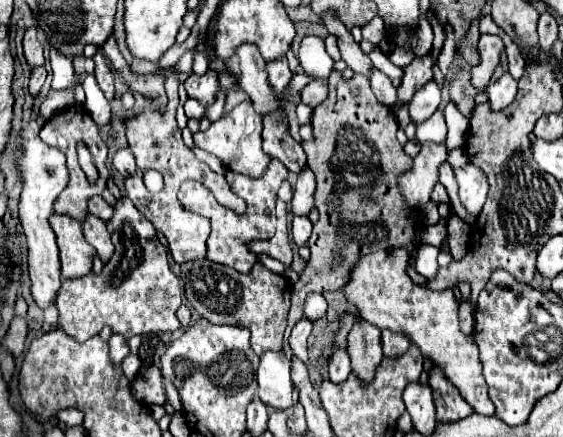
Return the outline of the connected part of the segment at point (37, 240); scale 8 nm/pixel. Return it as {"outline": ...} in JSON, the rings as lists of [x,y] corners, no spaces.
{"outline":[[[37,135],[33,139],[19,139],[21,157],[17,165],[23,173],[23,193],[19,203],[19,217],[23,225],[23,233],[27,237],[29,247],[29,277],[31,277],[31,295],[39,309],[47,309],[55,303],[57,291],[61,287],[61,265],[55,243],[55,233],[49,225],[49,217],[53,215],[53,203],[57,195],[65,189],[69,175],[65,167],[65,155],[59,149],[45,145]]]}

